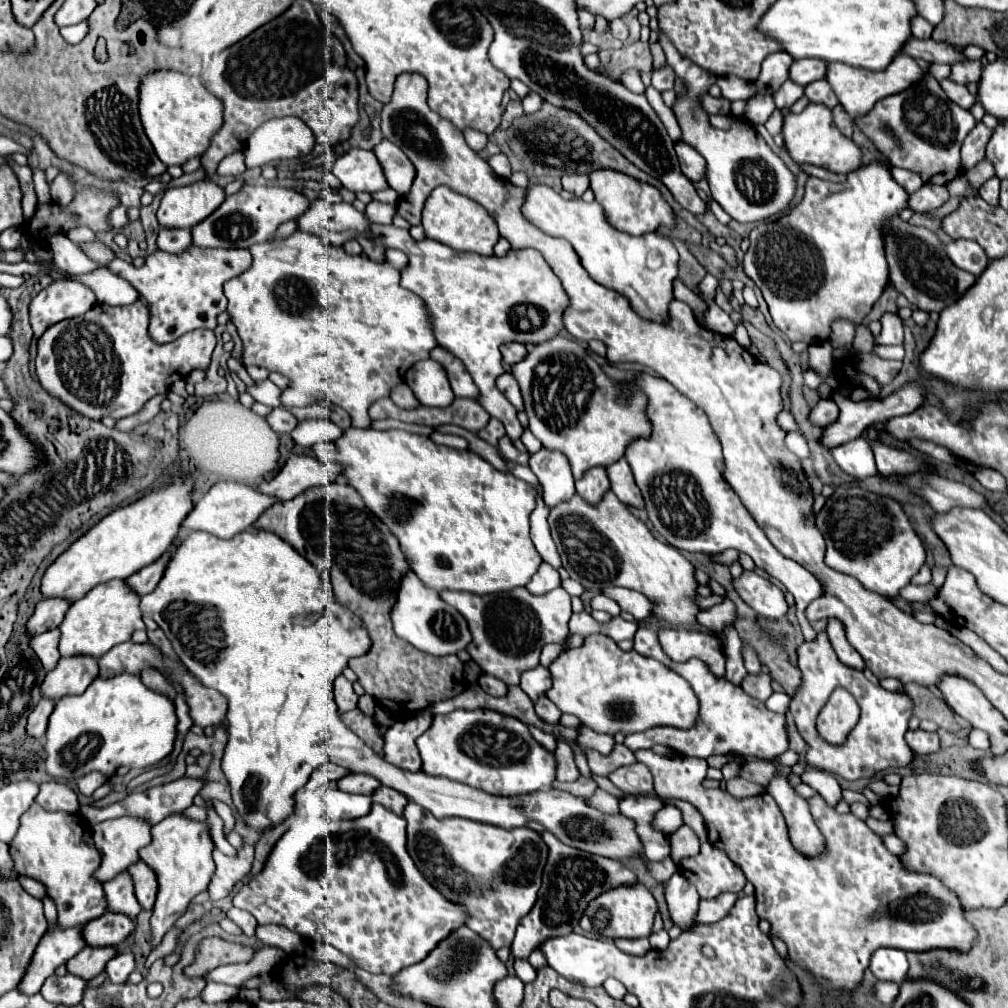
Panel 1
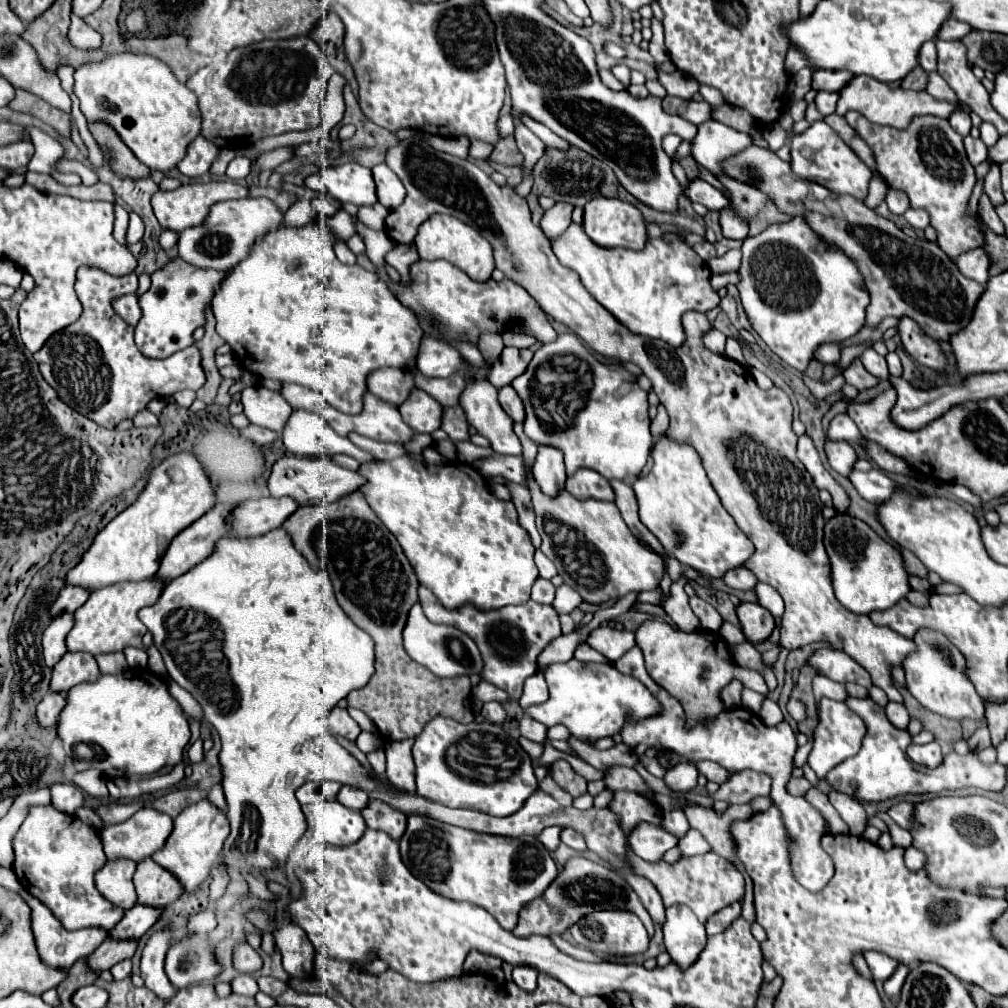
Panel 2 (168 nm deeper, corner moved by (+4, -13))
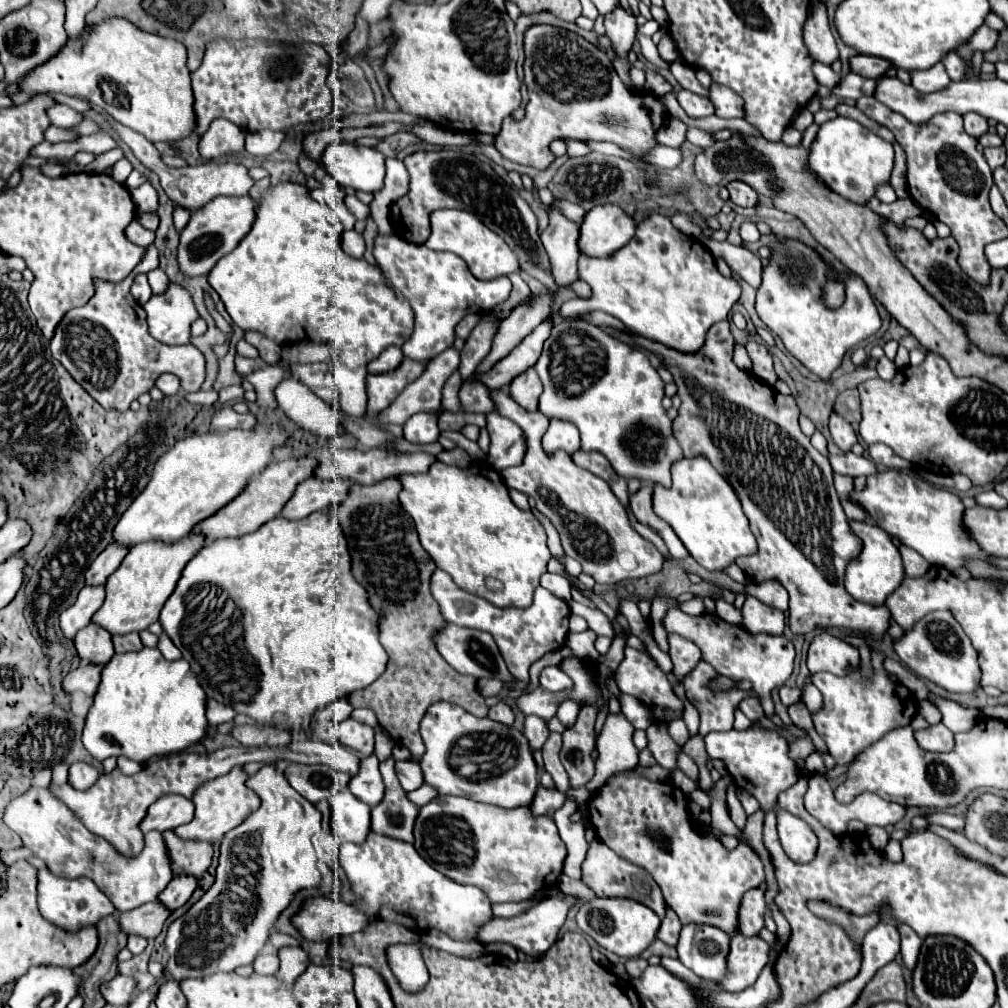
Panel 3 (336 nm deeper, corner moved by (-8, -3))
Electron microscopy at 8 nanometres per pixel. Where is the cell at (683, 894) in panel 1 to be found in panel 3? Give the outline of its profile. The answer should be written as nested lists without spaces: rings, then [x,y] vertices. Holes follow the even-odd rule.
[[[682,925],[678,939],[678,959],[698,977],[718,981],[726,973],[726,953],[730,935],[712,925]]]

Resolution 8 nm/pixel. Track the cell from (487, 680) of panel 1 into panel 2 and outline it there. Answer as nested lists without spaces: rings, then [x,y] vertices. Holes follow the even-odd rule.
[[[492,701],[492,703],[484,703],[480,715],[482,715],[486,721],[494,723],[494,725],[502,725],[504,719],[506,719],[506,711],[502,709],[500,703],[494,703],[494,701]]]

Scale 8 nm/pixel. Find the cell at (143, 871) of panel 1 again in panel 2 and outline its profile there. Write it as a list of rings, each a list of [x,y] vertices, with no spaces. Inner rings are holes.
[[[142,859],[142,863],[138,863],[134,887],[138,893],[138,903],[152,907],[166,907],[184,893],[178,879],[174,879],[174,875],[170,875],[164,867],[158,867],[152,859]]]

